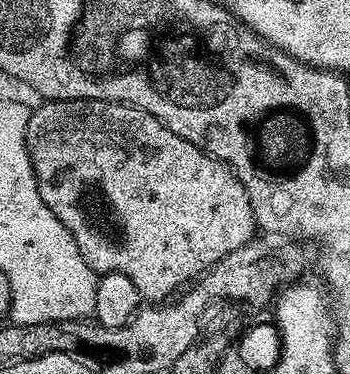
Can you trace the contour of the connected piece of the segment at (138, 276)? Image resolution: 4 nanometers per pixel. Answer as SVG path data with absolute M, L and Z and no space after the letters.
M44 100L43 105L35 105L31 111L29 119L29 127L27 128L27 150L31 156L31 166L35 172L37 179L37 187L41 199L45 199L45 207L49 207L49 211L53 211L53 215L57 215L57 219L61 219L61 223L65 223L65 227L69 231L69 235L73 235L73 243L77 243L77 251L81 251L81 259L85 259L85 263L89 263L89 267L97 275L104 273L120 273L121 275L129 275L129 279L133 279L133 284L136 285L140 298L147 303L163 303L172 295L178 294L188 283L195 281L196 278L202 276L211 266L218 263L223 256L229 255L231 251L236 251L237 248L246 244L248 240L254 237L257 233L255 224L255 216L253 215L253 207L249 203L249 195L245 191L245 187L237 179L237 175L223 161L219 161L215 157L210 157L203 149L199 149L193 143L189 143L185 139L181 139L181 135L173 135L173 131L169 131L169 127L162 125L159 120L153 115L149 115L145 111L141 111L132 105L121 105L117 101L48 101Z

